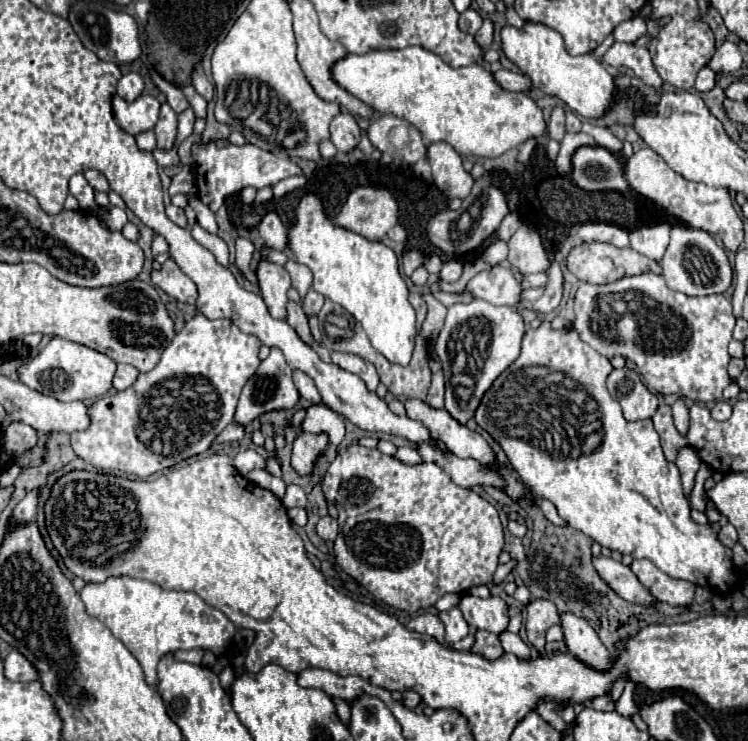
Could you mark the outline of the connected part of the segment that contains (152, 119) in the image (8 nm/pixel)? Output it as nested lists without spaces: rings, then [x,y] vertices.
[[[114,95],[112,111],[114,111],[114,119],[126,133],[138,135],[148,129],[154,129],[156,121],[158,121],[158,113],[160,113],[160,103],[158,103],[158,99],[154,99],[150,95],[140,95],[132,103]]]

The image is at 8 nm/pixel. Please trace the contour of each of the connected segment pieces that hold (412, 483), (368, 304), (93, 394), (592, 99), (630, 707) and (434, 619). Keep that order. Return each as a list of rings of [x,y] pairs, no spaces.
[[[350,445],[330,463],[322,491],[338,509],[340,533],[334,541],[336,563],[386,605],[416,613],[436,605],[446,593],[464,593],[470,587],[492,581],[498,555],[504,547],[498,511],[472,489],[458,487],[436,463],[406,465],[378,449]]]
[[[308,193],[298,203],[296,221],[288,231],[288,249],[298,263],[304,263],[314,273],[312,289],[350,311],[376,351],[390,363],[408,365],[416,337],[416,317],[414,307],[408,303],[406,281],[398,273],[398,261],[390,247],[334,225],[324,213],[322,199]]]
[[[54,337],[34,359],[22,363],[16,373],[18,373],[18,381],[58,401],[76,401],[76,399],[92,401],[110,391],[114,371],[116,371],[116,363],[110,357],[90,347],[66,341],[62,337]]]
[[[524,23],[524,27],[520,29],[512,25],[504,25],[500,31],[500,39],[506,57],[524,75],[530,77],[532,87],[538,87],[548,95],[556,95],[574,113],[582,115],[584,119],[594,119],[604,115],[608,103],[612,101],[614,81],[610,73],[602,67],[602,63],[596,61],[592,55],[578,55],[578,57],[568,55],[562,35],[558,35],[558,31],[542,23]]]
[[[634,681],[626,683],[626,689],[624,689],[622,697],[616,701],[616,711],[618,711],[620,715],[624,715],[624,717],[630,717],[632,713],[636,713],[636,711],[638,711],[638,709],[636,709],[636,705],[634,705],[634,699],[632,699],[634,687],[636,687],[636,683],[634,683]]]
[[[424,613],[424,615],[418,615],[414,617],[408,625],[406,625],[410,631],[418,631],[418,633],[426,633],[430,637],[434,637],[438,643],[446,643],[444,641],[444,625],[440,621],[438,615],[432,615],[432,613]]]

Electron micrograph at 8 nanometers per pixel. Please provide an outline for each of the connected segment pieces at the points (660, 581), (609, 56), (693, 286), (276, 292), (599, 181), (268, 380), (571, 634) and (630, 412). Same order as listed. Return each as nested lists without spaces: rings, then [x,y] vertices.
[[[634,559],[630,569],[636,573],[636,577],[650,589],[650,593],[668,605],[684,605],[688,607],[694,601],[694,589],[696,585],[684,579],[674,579],[662,573],[654,563],[648,559]]]
[[[614,43],[606,55],[602,57],[604,63],[612,67],[628,67],[634,71],[636,77],[640,77],[646,85],[660,89],[662,79],[654,69],[654,63],[650,59],[650,53],[646,47],[638,47],[634,43]]]
[[[674,225],[670,231],[670,245],[666,249],[666,255],[660,261],[662,273],[666,277],[666,285],[672,291],[680,291],[686,295],[712,295],[712,293],[724,293],[732,283],[732,267],[730,261],[716,245],[712,235],[700,229],[690,229],[682,225]]]
[[[262,247],[260,263],[256,269],[260,293],[262,293],[262,299],[270,311],[270,315],[276,319],[284,319],[286,317],[286,301],[288,301],[286,291],[290,289],[290,275],[284,267],[270,263],[266,259],[266,255],[268,255],[268,247]]]
[[[580,147],[572,157],[572,181],[584,191],[628,191],[630,183],[614,153],[604,147]]]
[[[272,347],[270,355],[260,363],[258,371],[254,373],[254,377],[250,377],[246,387],[242,389],[234,421],[242,423],[246,427],[258,415],[262,415],[266,411],[272,411],[272,409],[290,409],[290,407],[296,405],[296,401],[298,401],[298,391],[296,391],[294,383],[292,383],[292,369],[288,367],[282,351]]]
[[[564,613],[562,631],[566,647],[576,659],[582,659],[582,663],[594,667],[596,671],[610,671],[610,667],[614,665],[614,655],[602,645],[596,631],[586,619]]]
[[[628,367],[614,369],[608,375],[608,391],[622,405],[626,421],[650,419],[658,409],[658,399],[650,393],[640,375]]]

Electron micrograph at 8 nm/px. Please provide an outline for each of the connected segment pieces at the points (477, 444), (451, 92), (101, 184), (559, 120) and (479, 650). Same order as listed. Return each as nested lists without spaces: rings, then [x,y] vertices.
[[[408,399],[406,415],[410,419],[422,421],[432,437],[446,443],[446,447],[460,459],[478,459],[480,463],[496,461],[494,453],[490,451],[488,443],[476,431],[462,427],[446,409],[434,409],[422,399]]]
[[[404,47],[404,49],[388,49],[388,51],[368,51],[364,55],[348,53],[346,57],[338,59],[332,65],[332,79],[364,101],[368,107],[372,107],[376,113],[384,115],[396,115],[400,119],[406,119],[412,123],[420,133],[424,143],[436,143],[446,141],[450,143],[460,155],[478,155],[478,157],[498,157],[506,153],[512,147],[518,147],[530,137],[540,137],[546,129],[546,121],[542,117],[542,111],[538,109],[536,101],[524,93],[510,93],[504,91],[492,77],[490,71],[486,71],[482,65],[474,63],[468,67],[450,67],[446,65],[438,55],[432,51],[426,51],[424,47]]]
[[[88,169],[88,171],[84,171],[84,177],[86,177],[88,183],[92,186],[92,188],[96,189],[96,191],[110,191],[110,187],[108,187],[108,181],[106,181],[106,177],[100,173],[100,171],[94,171],[94,169]]]
[[[558,105],[552,109],[550,121],[548,121],[548,135],[550,139],[556,139],[556,141],[562,141],[564,137],[564,109]]]
[[[482,629],[476,631],[476,639],[474,639],[474,645],[470,651],[476,655],[482,655],[484,659],[500,659],[504,655],[500,635],[490,633],[490,631],[482,631]]]

